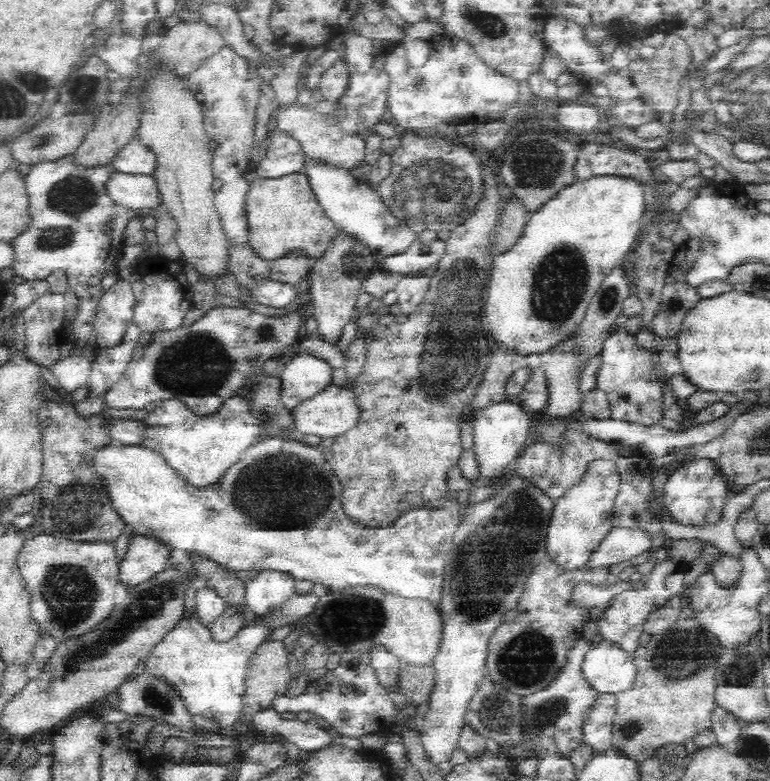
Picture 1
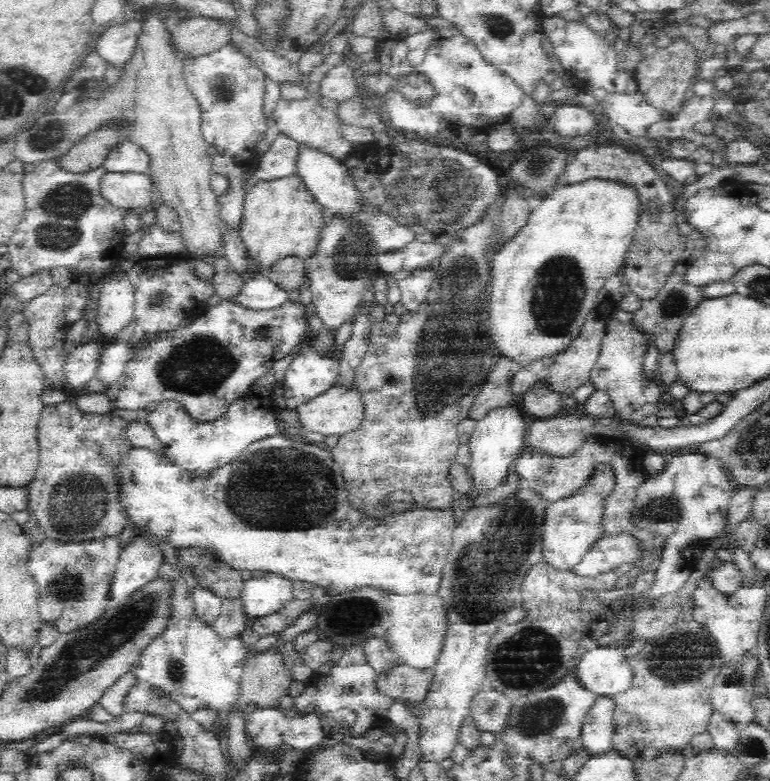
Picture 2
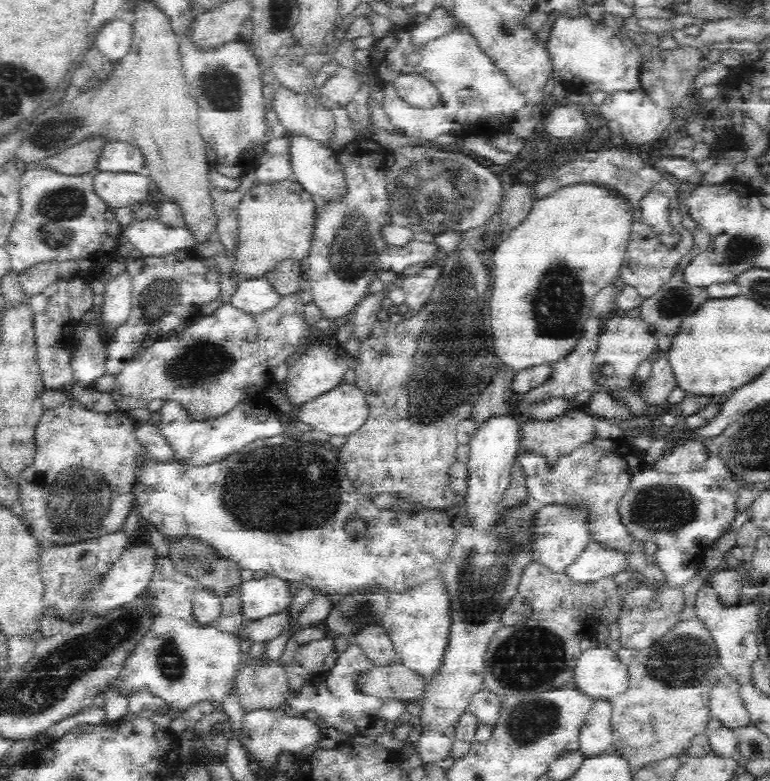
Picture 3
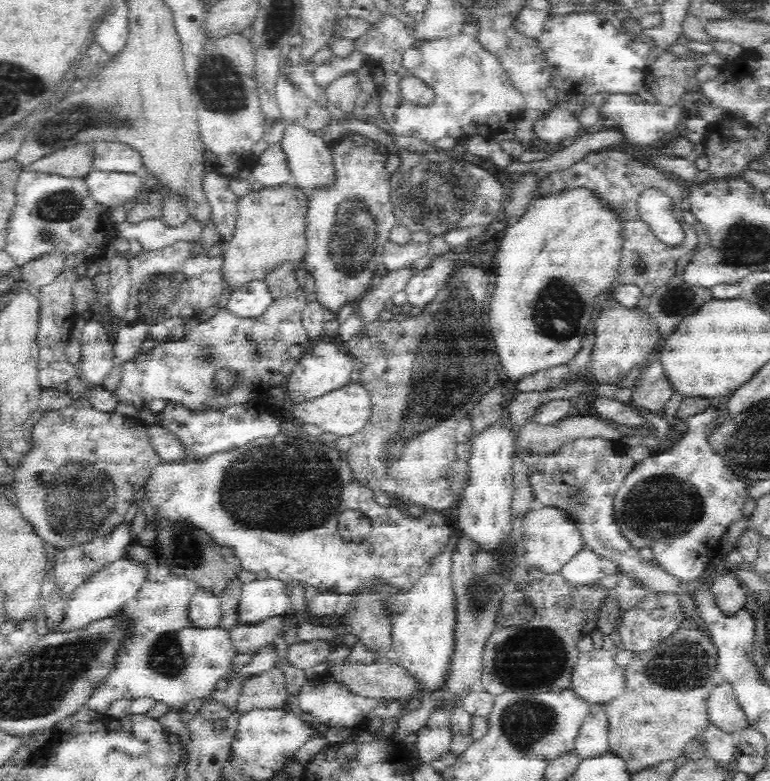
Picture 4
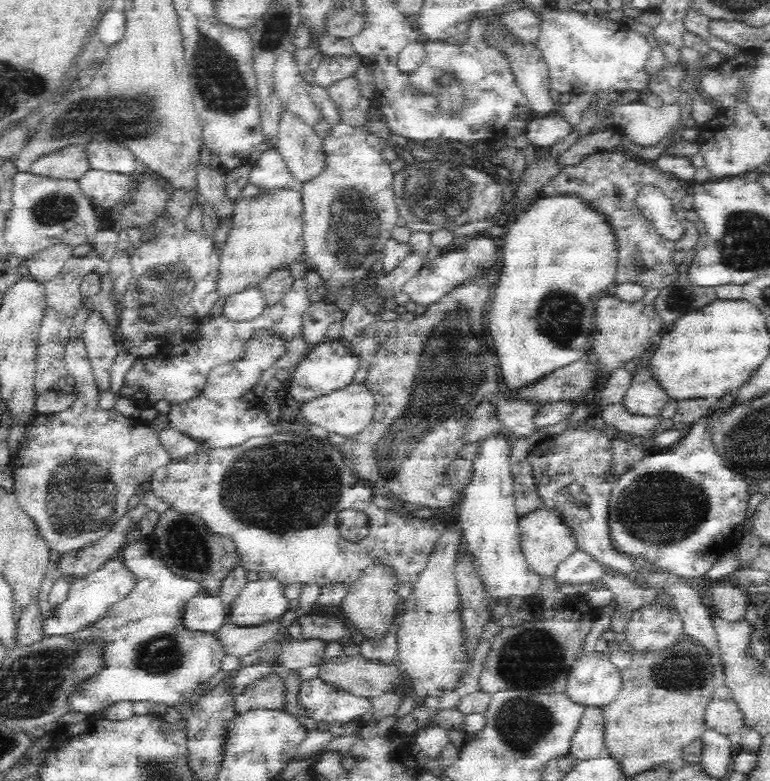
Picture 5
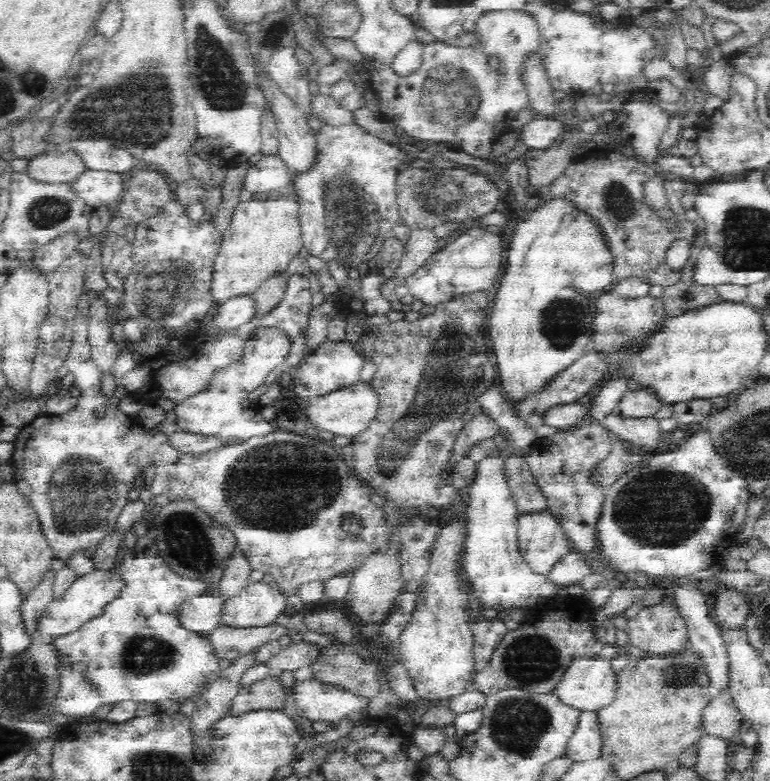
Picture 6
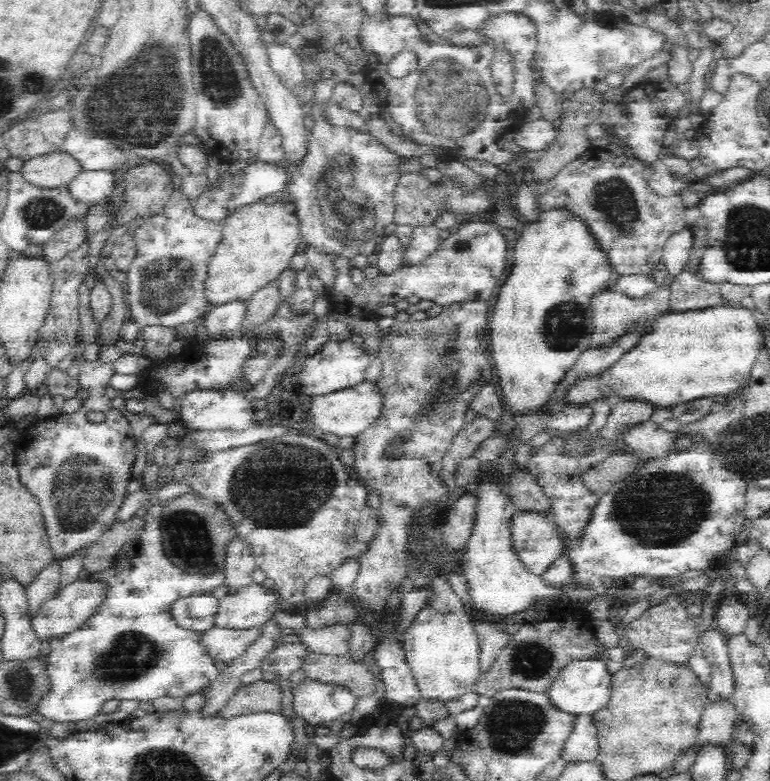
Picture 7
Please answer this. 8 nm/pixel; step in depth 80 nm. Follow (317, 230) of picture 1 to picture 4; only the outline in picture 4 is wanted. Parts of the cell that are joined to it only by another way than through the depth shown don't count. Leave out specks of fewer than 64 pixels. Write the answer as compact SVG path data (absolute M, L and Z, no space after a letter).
M282 184L278 187L258 187L256 190L242 196L237 204L237 217L234 234L225 243L222 257L222 282L224 291L230 293L244 287L252 281L265 281L266 276L273 272L280 264L297 263L301 265L305 257L306 242L306 211L307 196L298 186Z

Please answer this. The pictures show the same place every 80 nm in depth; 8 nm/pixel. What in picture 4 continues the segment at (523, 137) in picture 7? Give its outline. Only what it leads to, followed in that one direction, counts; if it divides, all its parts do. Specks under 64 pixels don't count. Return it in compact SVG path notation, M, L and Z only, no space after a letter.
M558 105L535 122L532 132L536 140L542 140L546 144L564 144L583 132L580 127L578 118L574 118L563 105Z

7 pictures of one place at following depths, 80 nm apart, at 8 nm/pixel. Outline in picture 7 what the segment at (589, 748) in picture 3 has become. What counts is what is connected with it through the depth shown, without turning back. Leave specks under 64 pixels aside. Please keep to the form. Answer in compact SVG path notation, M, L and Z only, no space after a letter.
M578 715L562 748L560 759L568 763L592 762L596 761L598 750L598 734L593 715Z

